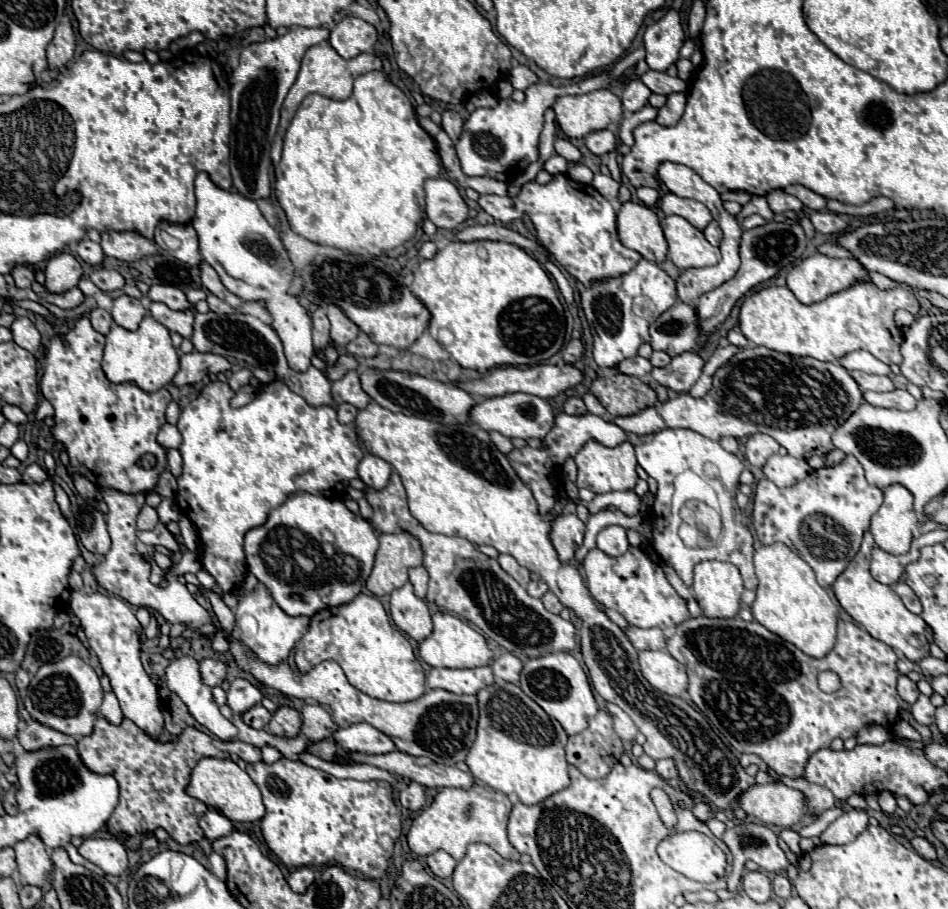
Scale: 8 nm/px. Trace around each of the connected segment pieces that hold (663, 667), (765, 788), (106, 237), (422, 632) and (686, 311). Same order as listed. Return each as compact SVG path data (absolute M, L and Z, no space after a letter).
M644 650L638 652L638 662L644 678L660 692L670 696L684 696L688 678L686 668L666 650Z
M766 782L748 786L738 798L738 806L768 826L790 828L802 816L802 792L782 782Z
M108 230L108 232L102 232L100 236L102 236L100 246L104 254L124 262L132 262L132 260L140 260L156 254L156 242L150 238L144 238L138 230L126 230L126 232Z
M410 582L390 594L390 616L396 626L416 642L424 640L432 632L428 606L414 594Z
M678 300L650 326L650 346L652 350L662 350L674 358L682 352L698 348L702 340L698 330L700 326L694 306Z

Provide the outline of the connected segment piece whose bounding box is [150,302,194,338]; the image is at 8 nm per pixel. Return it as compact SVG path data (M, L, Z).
M152 302L150 306L152 316L164 324L170 332L178 332L184 338L192 336L192 324L194 324L194 310L186 308L186 310L172 310L166 304L160 302Z

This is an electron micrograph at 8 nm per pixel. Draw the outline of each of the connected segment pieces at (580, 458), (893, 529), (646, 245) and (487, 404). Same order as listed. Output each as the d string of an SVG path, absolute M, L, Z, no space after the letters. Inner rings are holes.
M590 440L574 456L574 462L578 466L578 482L576 482L578 488L588 488L596 494L602 494L602 492L614 492L614 490L632 490L636 486L638 462L634 456L634 446L628 440L616 448L608 448L596 440Z
M892 484L884 490L884 504L872 516L870 532L876 544L890 554L906 554L918 528L914 512L914 496L902 484Z
M624 202L618 210L618 236L626 248L640 252L644 258L662 262L668 246L656 212L640 202Z
M504 394L504 396L492 396L492 398L484 398L482 402L478 402L476 406L470 408L468 412L470 422L484 428L486 432L500 432L508 438L544 438L552 424L554 424L554 412L548 404L548 400L542 400L538 396L530 396L530 394Z

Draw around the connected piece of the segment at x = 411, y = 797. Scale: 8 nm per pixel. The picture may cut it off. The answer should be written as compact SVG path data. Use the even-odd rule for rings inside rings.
M410 782L410 784L400 792L398 800L400 800L400 804L402 804L404 808L408 808L410 812L418 812L418 810L426 804L426 794L424 794L422 784Z

